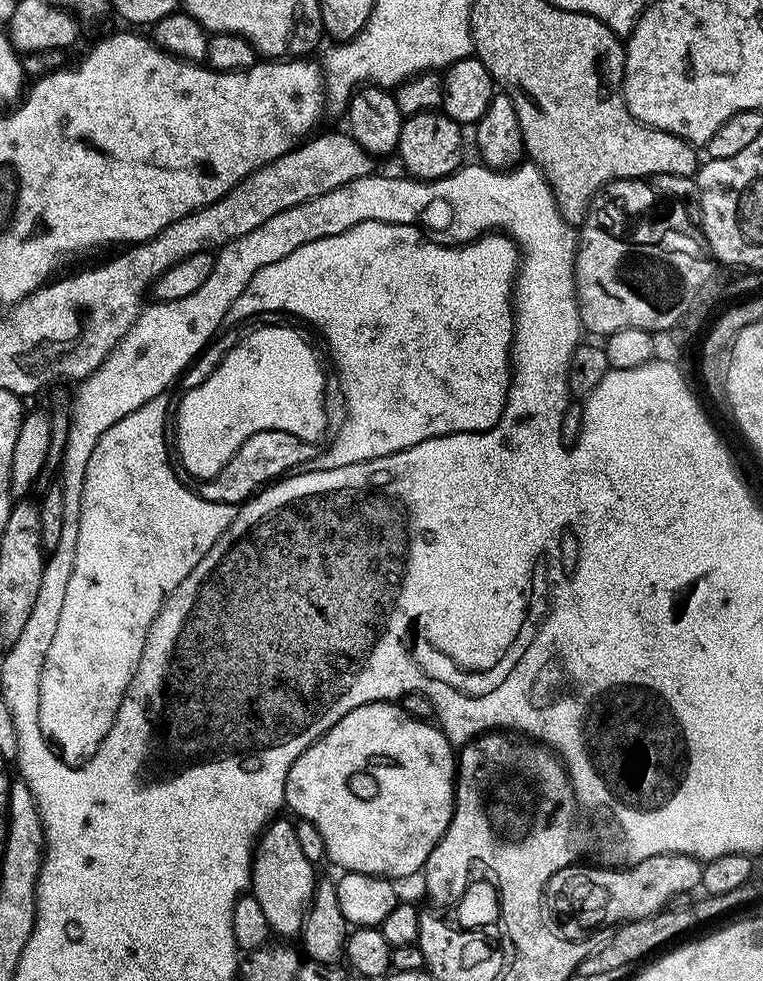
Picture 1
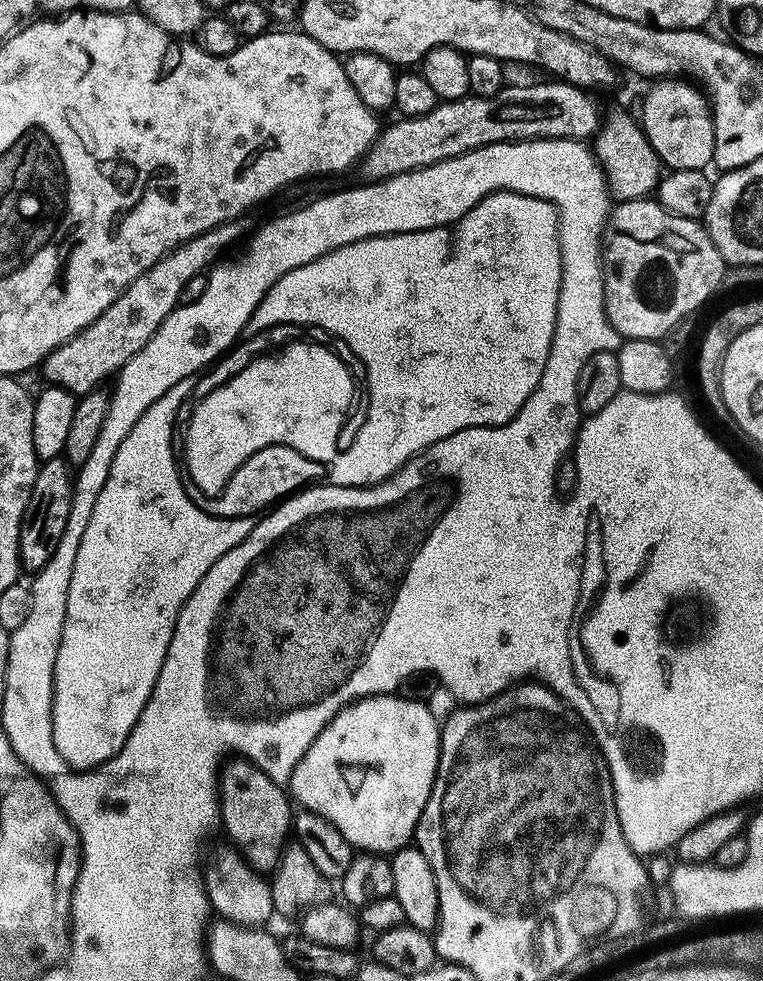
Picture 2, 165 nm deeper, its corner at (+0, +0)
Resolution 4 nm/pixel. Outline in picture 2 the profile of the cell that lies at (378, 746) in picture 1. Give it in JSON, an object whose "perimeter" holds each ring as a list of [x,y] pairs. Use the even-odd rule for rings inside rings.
{"perimeter":[[[389,694],[361,698],[338,713],[324,727],[292,775],[291,799],[303,811],[318,814],[326,818],[330,826],[338,826],[342,838],[364,854],[395,854],[415,841],[416,828],[430,802],[436,772],[440,769],[442,728],[438,720],[436,724],[435,714],[416,700],[399,700],[398,697]]]}

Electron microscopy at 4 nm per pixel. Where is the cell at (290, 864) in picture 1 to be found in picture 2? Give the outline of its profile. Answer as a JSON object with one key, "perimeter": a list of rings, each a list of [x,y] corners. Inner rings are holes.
{"perimeter":[[[232,758],[223,765],[218,777],[218,795],[220,820],[222,828],[232,839],[229,840],[231,847],[243,856],[255,872],[275,872],[294,832],[294,804],[289,793],[275,784],[258,765],[243,758]]]}

